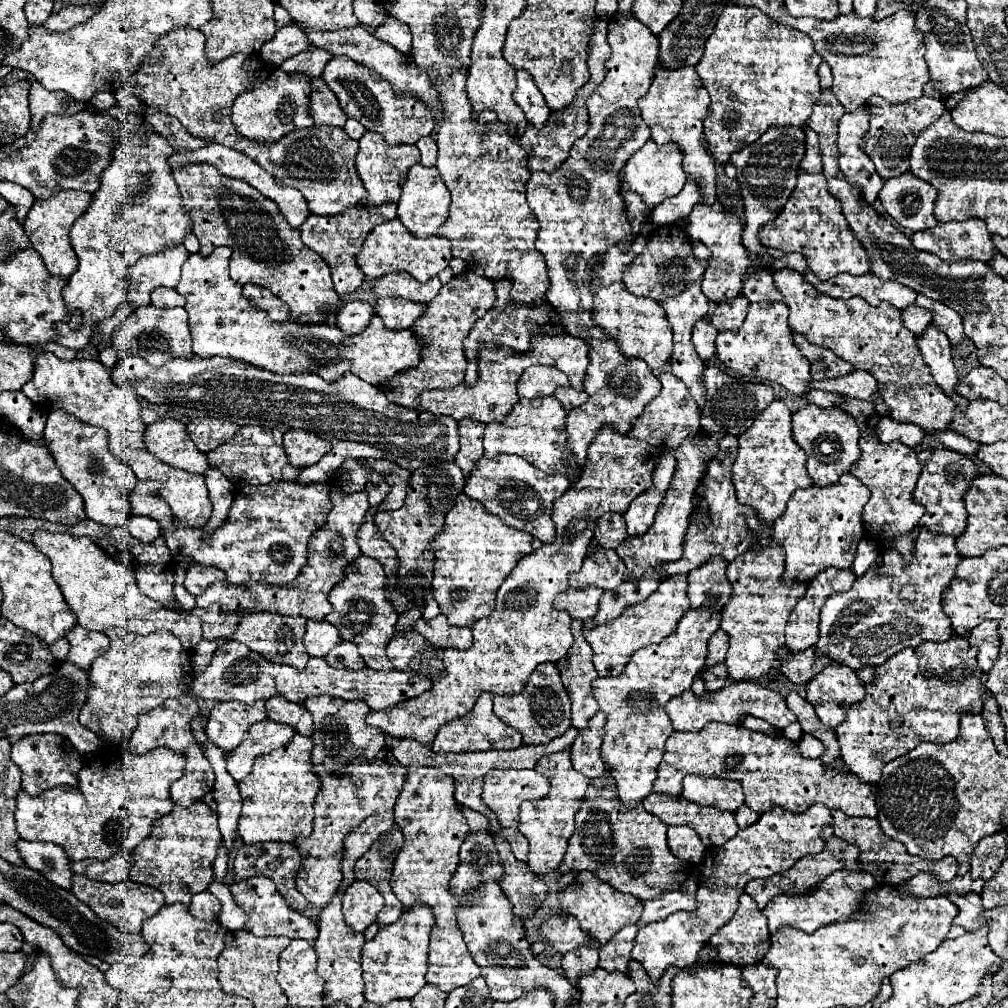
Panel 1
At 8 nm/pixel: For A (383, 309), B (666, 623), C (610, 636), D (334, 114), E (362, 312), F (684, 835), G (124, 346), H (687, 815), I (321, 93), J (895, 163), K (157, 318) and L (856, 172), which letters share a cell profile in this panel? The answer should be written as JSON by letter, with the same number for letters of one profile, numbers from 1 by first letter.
{"A":1,"B":2,"C":2,"D":3,"E":4,"F":5,"G":6,"H":7,"I":3,"J":8,"K":6,"L":9}

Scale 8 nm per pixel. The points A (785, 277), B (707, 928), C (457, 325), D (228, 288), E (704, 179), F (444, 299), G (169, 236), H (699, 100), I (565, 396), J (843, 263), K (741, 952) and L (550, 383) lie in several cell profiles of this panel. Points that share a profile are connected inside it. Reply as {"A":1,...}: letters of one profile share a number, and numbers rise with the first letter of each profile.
{"A":1,"B":2,"C":3,"D":4,"E":5,"F":3,"G":6,"H":5,"I":7,"J":8,"K":9,"L":10}

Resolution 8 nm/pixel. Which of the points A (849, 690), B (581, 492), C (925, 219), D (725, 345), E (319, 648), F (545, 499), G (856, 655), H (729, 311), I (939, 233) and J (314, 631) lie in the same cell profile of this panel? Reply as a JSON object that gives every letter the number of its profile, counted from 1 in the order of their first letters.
{"A":1,"B":2,"C":3,"D":4,"E":5,"F":6,"G":7,"H":8,"I":9,"J":5}

